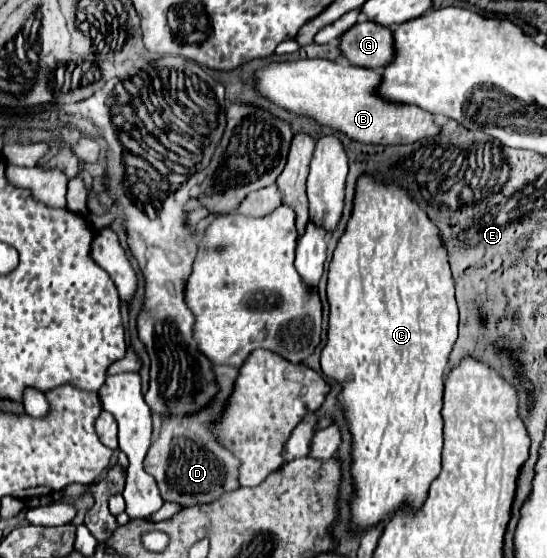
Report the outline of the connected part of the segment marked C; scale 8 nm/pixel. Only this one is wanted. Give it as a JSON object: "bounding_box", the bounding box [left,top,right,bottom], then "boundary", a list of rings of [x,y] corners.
{"bounding_box":[321,177,457,533],"boundary":[[[361,177],[355,191],[355,207],[353,215],[347,223],[347,231],[337,243],[333,253],[333,261],[329,265],[329,281],[327,281],[327,301],[329,301],[329,329],[327,329],[327,345],[321,351],[321,369],[327,377],[341,385],[337,395],[337,407],[343,413],[343,419],[351,433],[351,477],[353,477],[353,497],[349,501],[351,509],[351,533],[363,533],[377,523],[385,523],[393,517],[393,511],[409,507],[417,511],[427,497],[431,481],[441,471],[441,445],[443,445],[443,419],[441,419],[441,405],[443,405],[443,373],[447,369],[449,353],[453,351],[457,339],[457,305],[455,305],[455,287],[451,279],[451,269],[447,263],[447,251],[441,245],[439,229],[429,221],[425,211],[401,189],[399,185],[383,185],[373,181],[371,177]]]}

